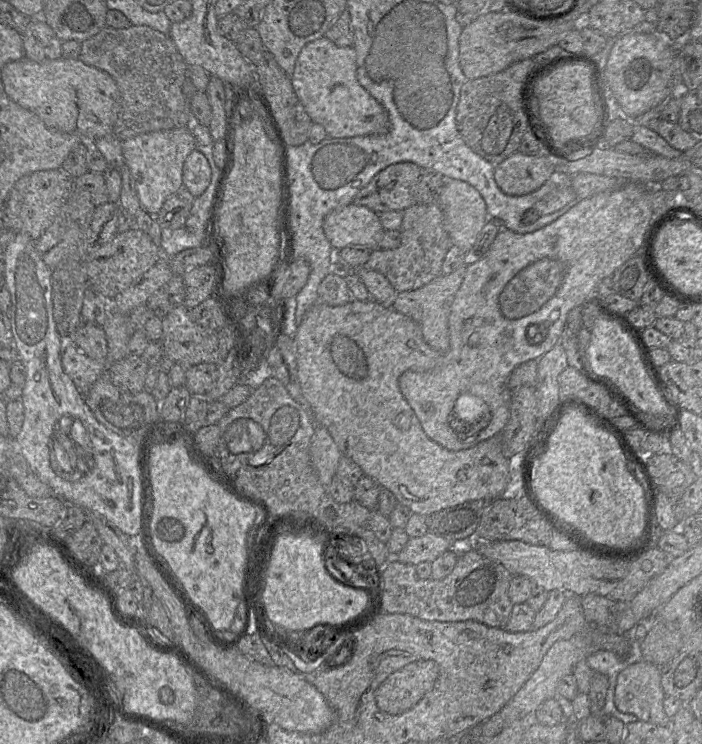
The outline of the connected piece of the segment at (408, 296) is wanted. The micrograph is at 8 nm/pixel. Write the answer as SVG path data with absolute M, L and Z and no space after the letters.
M462 265L448 275L439 275L428 284L412 291L399 292L392 308L416 322L423 334L425 342L438 353L446 353L450 348L449 313L455 294L465 277L467 266Z

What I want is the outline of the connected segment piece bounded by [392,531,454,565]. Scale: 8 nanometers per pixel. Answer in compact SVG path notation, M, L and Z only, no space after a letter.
M428 531L423 536L409 538L404 548L392 558L402 563L417 565L423 561L433 562L438 556L453 548L452 541Z

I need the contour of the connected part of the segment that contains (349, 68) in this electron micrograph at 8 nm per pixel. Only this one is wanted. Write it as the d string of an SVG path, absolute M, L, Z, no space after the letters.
M325 36L305 45L290 76L292 87L312 122L321 124L328 137L385 135L390 131L386 109L365 90L356 75L353 47L338 47Z

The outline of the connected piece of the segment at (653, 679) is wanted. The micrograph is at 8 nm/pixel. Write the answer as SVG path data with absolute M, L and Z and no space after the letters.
M642 660L629 665L618 674L615 688L615 705L619 711L632 714L644 722L669 725L671 719L664 712L664 697L661 673L657 665Z

